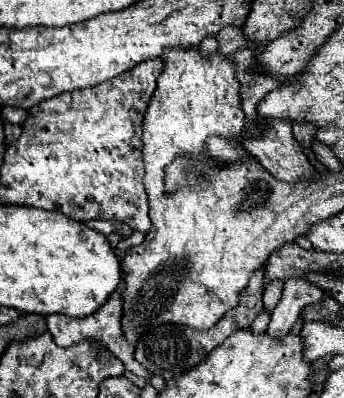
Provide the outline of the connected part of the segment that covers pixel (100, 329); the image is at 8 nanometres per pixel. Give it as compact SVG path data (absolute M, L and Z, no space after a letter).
M123 282L117 286L115 294L109 296L109 300L99 308L95 310L93 314L85 316L85 318L69 318L69 316L61 316L61 314L51 314L47 316L47 328L49 332L53 334L53 340L57 346L73 346L81 340L87 340L87 338L95 338L95 340L101 340L103 346L113 352L123 364L127 370L131 370L133 374L149 380L149 372L133 358L133 346L129 346L129 342L125 342L125 336L121 334L121 290L123 290Z

